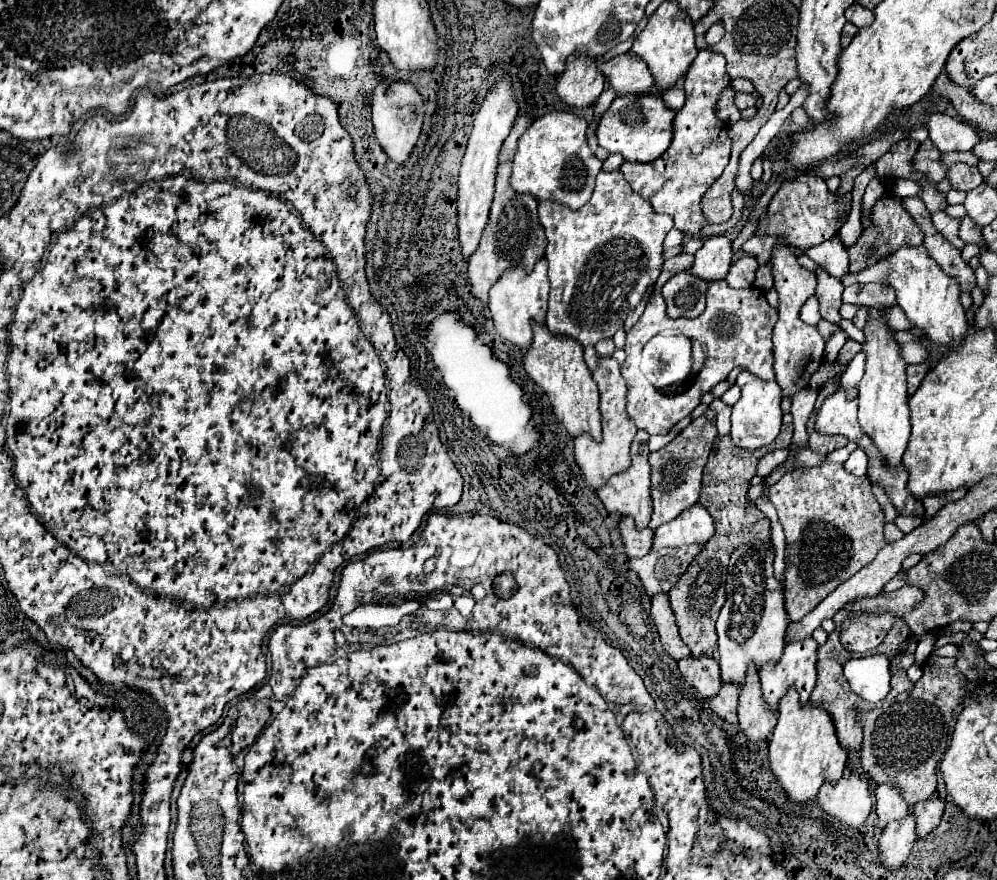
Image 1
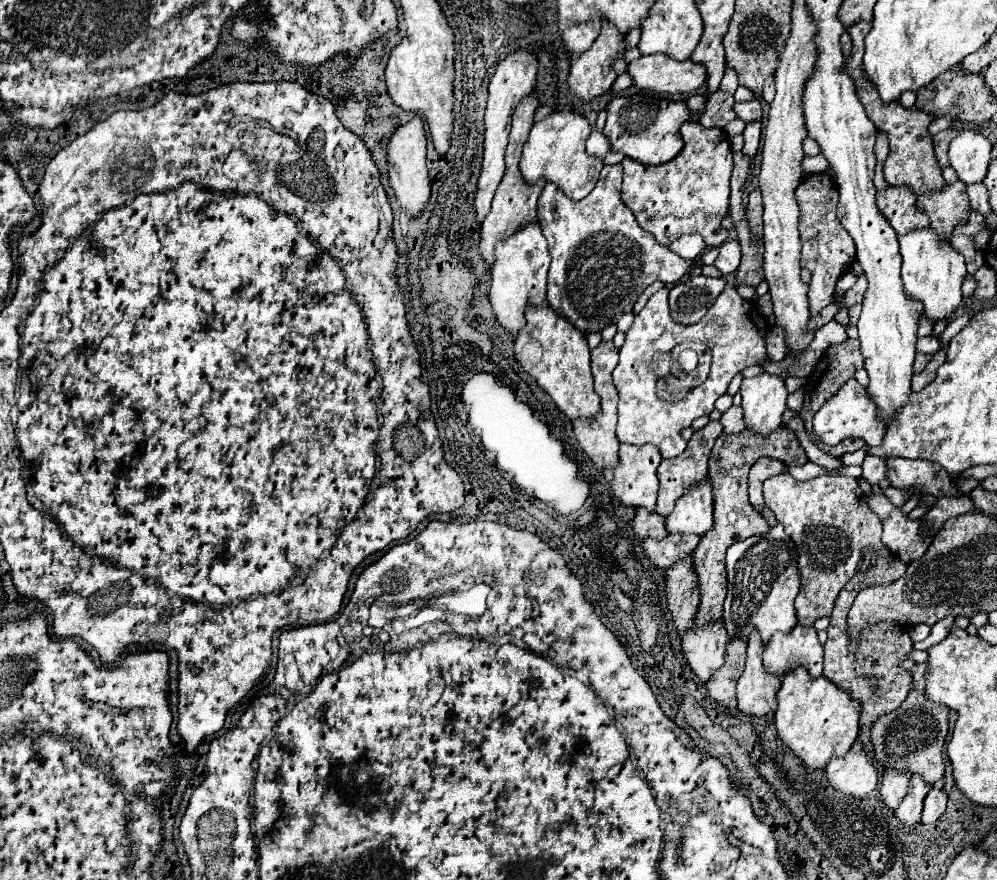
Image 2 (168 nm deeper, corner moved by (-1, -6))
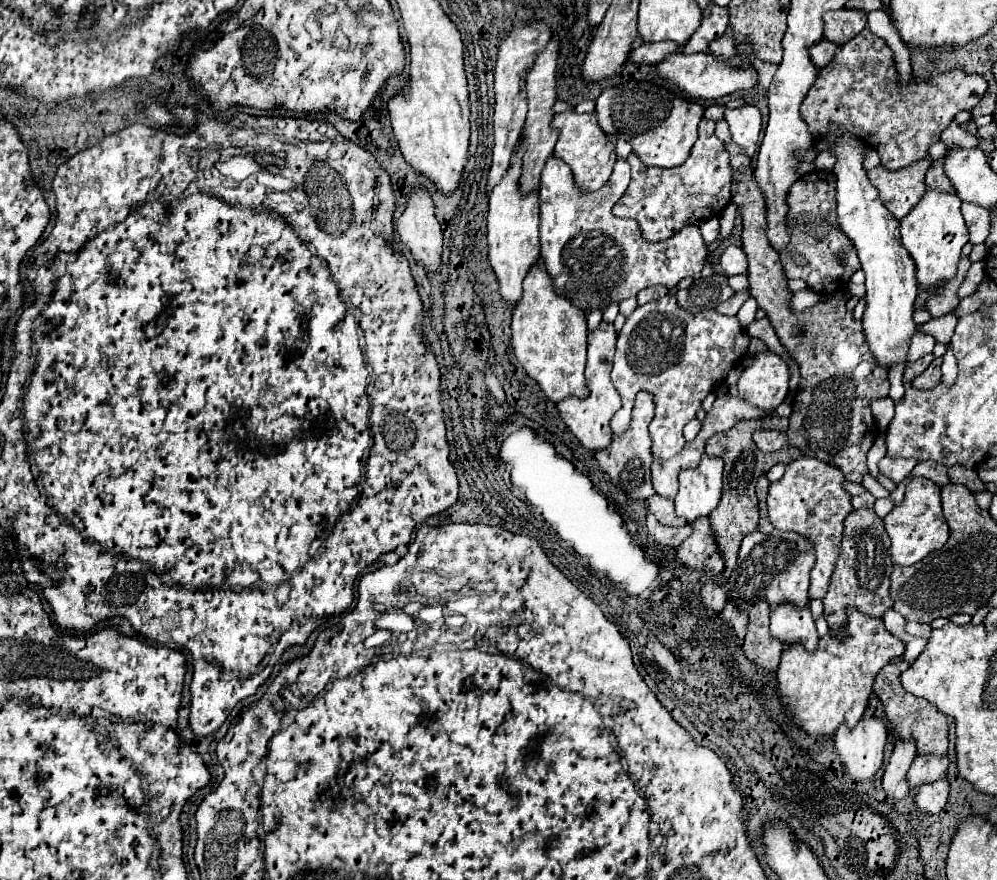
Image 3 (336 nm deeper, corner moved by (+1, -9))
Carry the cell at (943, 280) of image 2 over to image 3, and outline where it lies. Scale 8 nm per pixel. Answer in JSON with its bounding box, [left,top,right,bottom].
[901,189,969,289]

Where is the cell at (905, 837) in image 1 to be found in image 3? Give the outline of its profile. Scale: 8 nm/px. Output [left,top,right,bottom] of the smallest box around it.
[909,755,949,797]

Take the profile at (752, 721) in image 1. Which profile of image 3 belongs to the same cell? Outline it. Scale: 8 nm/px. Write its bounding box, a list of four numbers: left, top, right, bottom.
[743,601,783,671]

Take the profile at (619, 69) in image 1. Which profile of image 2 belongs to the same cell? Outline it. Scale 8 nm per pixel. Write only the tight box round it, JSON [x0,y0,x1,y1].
[627,54,705,94]

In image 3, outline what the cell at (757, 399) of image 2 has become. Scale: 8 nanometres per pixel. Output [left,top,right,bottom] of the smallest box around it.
[737,349,789,411]

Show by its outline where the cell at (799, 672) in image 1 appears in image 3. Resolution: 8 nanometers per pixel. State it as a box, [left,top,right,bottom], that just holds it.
[771,603,819,651]

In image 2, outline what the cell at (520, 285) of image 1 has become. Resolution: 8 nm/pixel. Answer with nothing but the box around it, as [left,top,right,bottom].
[489,224,551,336]

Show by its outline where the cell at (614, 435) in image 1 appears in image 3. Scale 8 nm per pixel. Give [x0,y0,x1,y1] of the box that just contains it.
[557,321,621,451]

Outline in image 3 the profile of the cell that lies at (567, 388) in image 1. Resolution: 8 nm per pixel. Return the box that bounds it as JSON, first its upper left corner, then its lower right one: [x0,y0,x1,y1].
[511,259,589,403]

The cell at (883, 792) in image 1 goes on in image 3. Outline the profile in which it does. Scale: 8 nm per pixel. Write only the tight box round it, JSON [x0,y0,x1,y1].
[883,739,917,799]

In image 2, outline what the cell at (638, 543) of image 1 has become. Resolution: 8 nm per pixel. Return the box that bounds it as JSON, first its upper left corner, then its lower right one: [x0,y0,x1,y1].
[633,508,667,542]

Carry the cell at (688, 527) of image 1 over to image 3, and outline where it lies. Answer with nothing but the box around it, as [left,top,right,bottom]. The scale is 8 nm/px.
[675,455,723,523]

